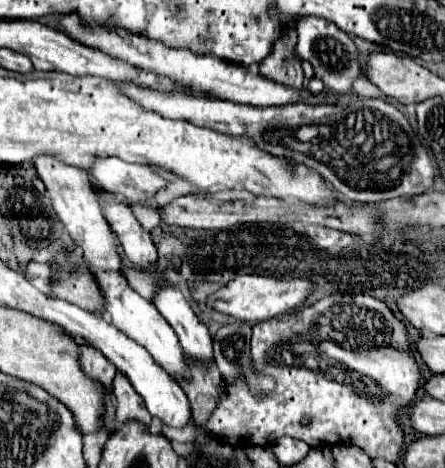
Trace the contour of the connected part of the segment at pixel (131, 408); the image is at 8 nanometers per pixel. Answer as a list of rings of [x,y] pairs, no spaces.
[[[123,372],[115,374],[113,380],[113,396],[115,396],[115,408],[117,408],[117,418],[121,422],[127,420],[139,420],[145,426],[151,422],[151,414],[145,408],[145,402],[139,394],[135,394],[135,388],[131,386],[129,378]]]

